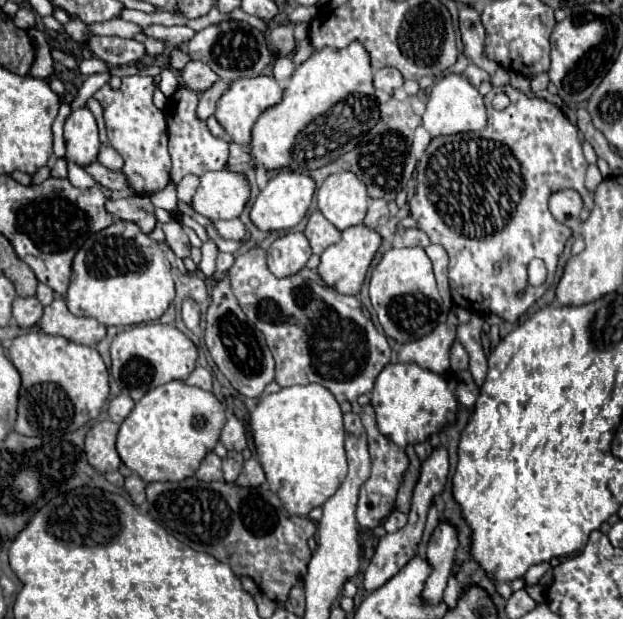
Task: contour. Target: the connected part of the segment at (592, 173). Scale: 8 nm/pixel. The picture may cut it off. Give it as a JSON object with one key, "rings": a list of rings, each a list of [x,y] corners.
{"rings":[[[589,165],[589,169],[587,169],[587,181],[585,181],[587,189],[591,189],[591,191],[593,191],[601,181],[603,181],[603,175],[599,173],[597,165]]]}

